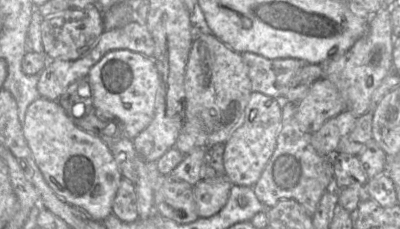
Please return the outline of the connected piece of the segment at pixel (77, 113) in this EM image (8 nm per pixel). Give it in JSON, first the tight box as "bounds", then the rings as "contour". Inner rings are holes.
{"bounds":[57,79,96,122],"contour":[[[87,79],[71,84],[66,93],[57,101],[74,122],[90,115],[96,115],[92,90]]]}

